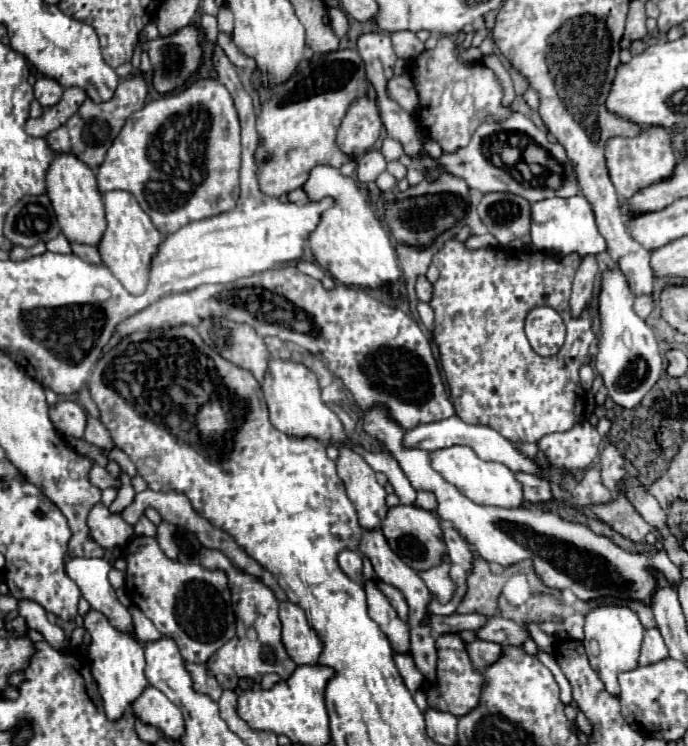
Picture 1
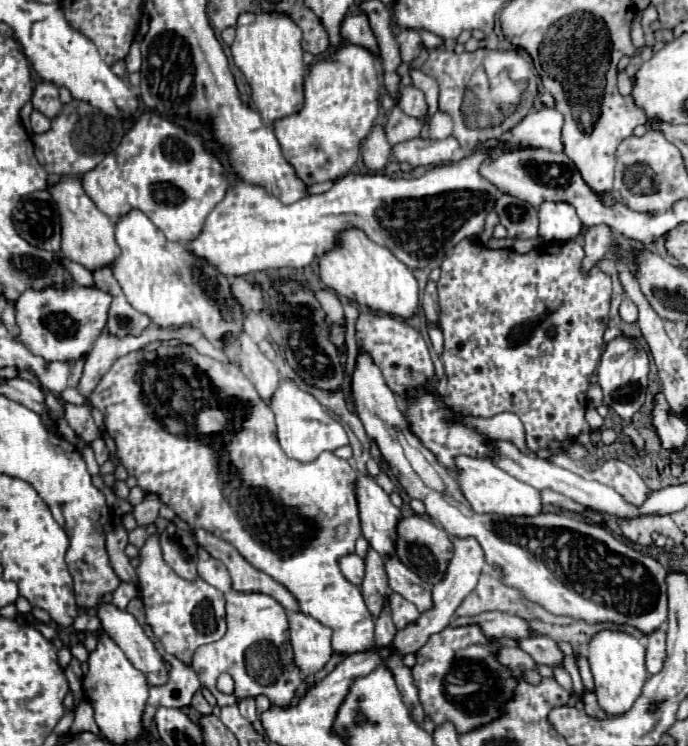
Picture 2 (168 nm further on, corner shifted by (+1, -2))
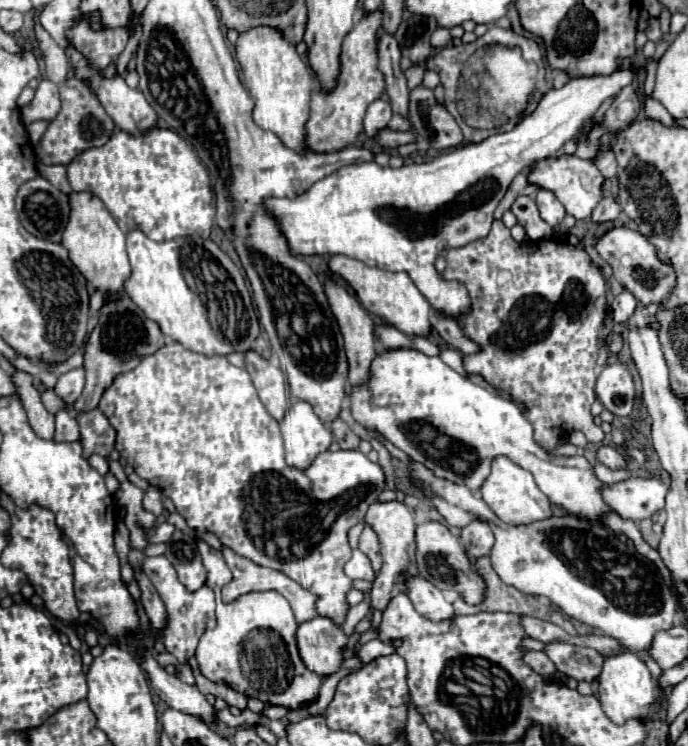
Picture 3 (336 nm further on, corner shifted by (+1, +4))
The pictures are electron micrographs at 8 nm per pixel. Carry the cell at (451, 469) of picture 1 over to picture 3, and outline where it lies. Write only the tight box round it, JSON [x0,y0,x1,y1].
[480,457,552,525]

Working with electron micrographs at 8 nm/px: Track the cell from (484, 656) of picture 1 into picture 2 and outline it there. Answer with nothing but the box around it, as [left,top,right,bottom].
[498,647,536,675]

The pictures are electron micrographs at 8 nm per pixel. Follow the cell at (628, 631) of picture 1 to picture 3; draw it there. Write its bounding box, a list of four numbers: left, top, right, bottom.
[598,651,656,725]

